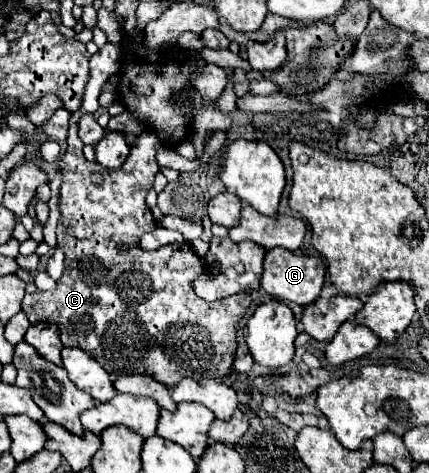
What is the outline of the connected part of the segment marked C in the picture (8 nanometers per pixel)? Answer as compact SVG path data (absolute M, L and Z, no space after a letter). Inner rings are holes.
M107 42L99 50L99 54L91 56L89 68L91 80L85 86L85 104L81 112L73 114L73 128L69 128L67 136L69 146L59 162L59 168L63 170L63 184L59 192L61 218L57 224L57 248L65 252L65 272L57 280L55 290L27 294L23 298L23 312L27 314L31 324L41 320L57 324L61 330L63 346L81 348L89 352L109 374L115 376L133 372L151 374L155 380L161 380L161 384L167 384L167 388L171 388L185 376L193 380L223 378L231 372L237 348L237 324L241 322L251 304L251 294L237 292L233 298L207 302L199 298L193 290L193 282L205 270L199 256L188 242L161 246L153 252L143 250L139 246L141 236L145 232L155 230L155 218L145 204L145 194L153 186L153 178L159 172L155 154L161 148L161 140L157 138L157 134L149 130L139 134L123 166L111 170L113 174L111 178L107 178L107 184L103 188L91 182L89 174L95 170L95 162L89 162L83 156L83 142L77 136L77 120L83 114L95 114L99 110L99 94L107 78L111 76L111 72L121 70L121 56L117 48Z

